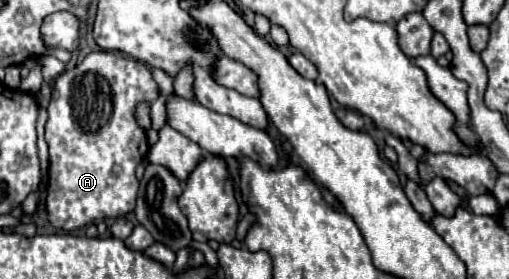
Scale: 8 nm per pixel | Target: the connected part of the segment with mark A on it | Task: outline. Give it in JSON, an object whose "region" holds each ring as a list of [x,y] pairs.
{"region":[[[97,51],[97,53],[89,53],[77,67],[61,73],[57,79],[55,79],[55,85],[53,85],[53,97],[51,97],[51,103],[49,103],[49,121],[45,125],[45,139],[49,143],[49,183],[47,183],[47,221],[55,227],[55,229],[63,229],[63,231],[69,231],[69,229],[81,229],[89,223],[93,223],[95,219],[107,219],[107,217],[121,217],[121,215],[127,215],[135,209],[135,199],[137,199],[137,189],[139,189],[139,181],[135,177],[135,169],[137,165],[147,157],[149,153],[149,143],[147,143],[147,135],[145,135],[145,129],[141,125],[137,125],[135,121],[135,105],[139,101],[155,101],[159,97],[159,87],[157,83],[153,81],[151,77],[151,71],[145,63],[141,61],[135,61],[131,57],[123,57],[123,55],[115,55],[115,53],[109,53],[109,51]]]}

